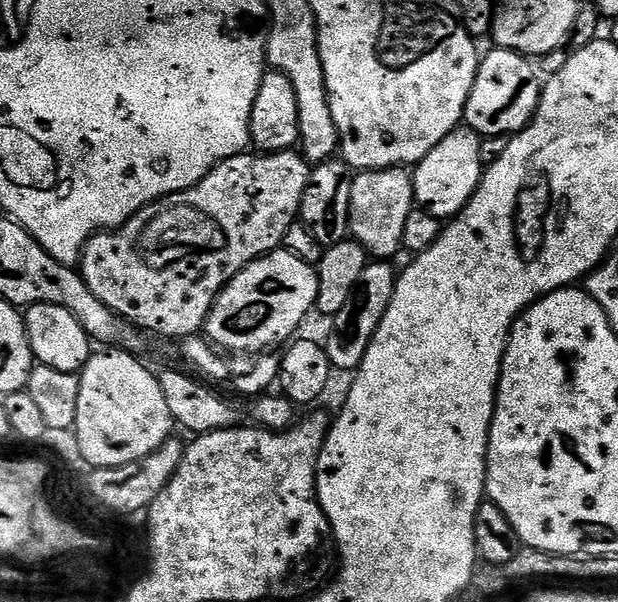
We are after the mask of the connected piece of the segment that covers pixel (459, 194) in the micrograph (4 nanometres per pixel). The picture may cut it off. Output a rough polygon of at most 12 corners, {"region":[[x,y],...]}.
{"region":[[453,129],[413,166],[417,208],[453,219],[482,182],[483,138]]}

